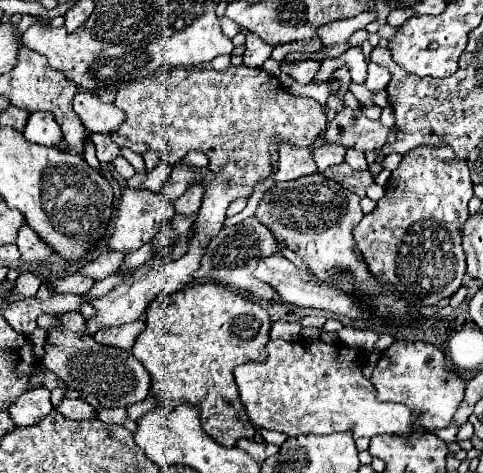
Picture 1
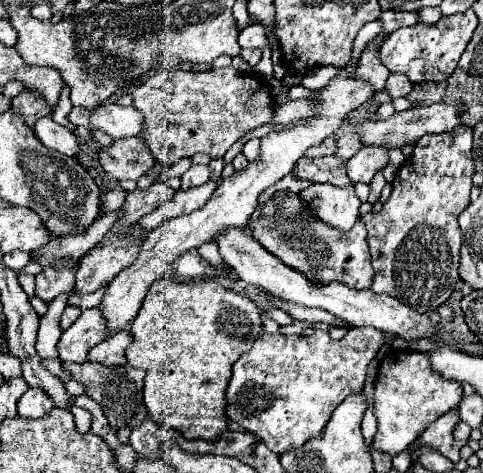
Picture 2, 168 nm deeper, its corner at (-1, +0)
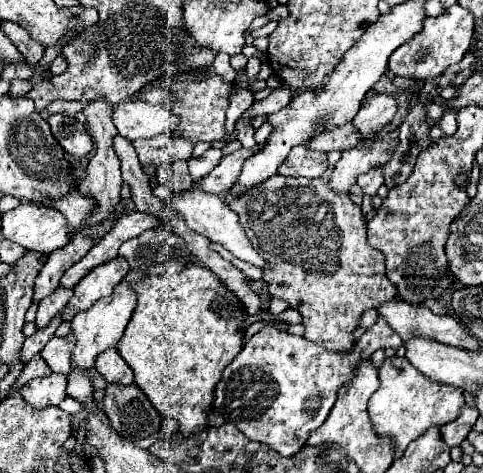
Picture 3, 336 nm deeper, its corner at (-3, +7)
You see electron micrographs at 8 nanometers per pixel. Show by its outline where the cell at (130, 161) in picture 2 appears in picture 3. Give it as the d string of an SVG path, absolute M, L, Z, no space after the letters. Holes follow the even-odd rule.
M156 135L150 139L138 139L132 143L140 163L152 163L156 167L164 163L174 163L174 161L188 161L192 157L194 145L188 141L182 141L182 137L174 135Z

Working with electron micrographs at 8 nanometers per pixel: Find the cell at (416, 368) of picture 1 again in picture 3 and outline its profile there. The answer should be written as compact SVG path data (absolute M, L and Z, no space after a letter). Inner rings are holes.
M386 357L380 367L380 389L370 397L368 415L380 437L394 439L394 457L402 457L406 447L430 427L442 427L454 421L464 405L464 393L458 387L426 379L404 357Z

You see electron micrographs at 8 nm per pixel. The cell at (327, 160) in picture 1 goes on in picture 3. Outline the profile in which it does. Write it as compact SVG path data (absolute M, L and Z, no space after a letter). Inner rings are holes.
M374 95L360 105L352 123L362 133L378 131L396 115L396 111L398 111L398 103L392 95Z

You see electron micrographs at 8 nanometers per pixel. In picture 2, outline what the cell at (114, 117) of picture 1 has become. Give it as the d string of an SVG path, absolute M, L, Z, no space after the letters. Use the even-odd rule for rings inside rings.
M104 102L92 110L84 106L74 106L70 112L70 122L76 126L84 126L88 130L102 130L110 138L128 138L138 136L142 130L144 118L134 106L118 106Z

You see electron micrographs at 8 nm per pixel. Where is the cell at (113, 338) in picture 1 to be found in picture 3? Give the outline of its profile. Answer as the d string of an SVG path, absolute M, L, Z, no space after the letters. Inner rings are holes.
M108 349L106 353L102 353L102 357L98 357L96 369L106 379L106 383L132 383L132 369L126 365L126 361L122 361L116 349Z

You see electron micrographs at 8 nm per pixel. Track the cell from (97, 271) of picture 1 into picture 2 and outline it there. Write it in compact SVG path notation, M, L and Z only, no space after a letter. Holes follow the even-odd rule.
M70 290L62 296L56 296L52 304L48 304L48 312L40 318L40 328L38 328L38 340L36 340L36 352L40 358L58 358L58 340L62 336L60 328L60 316L66 308L66 302L70 296L76 292Z

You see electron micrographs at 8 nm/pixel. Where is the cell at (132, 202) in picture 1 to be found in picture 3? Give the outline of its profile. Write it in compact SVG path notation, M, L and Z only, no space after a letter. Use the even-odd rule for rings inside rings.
M116 257L114 261L100 265L98 269L92 269L76 287L74 287L74 297L68 301L64 313L62 313L62 321L72 321L74 315L88 311L98 299L108 297L114 287L126 277L126 273L130 271L126 259Z

